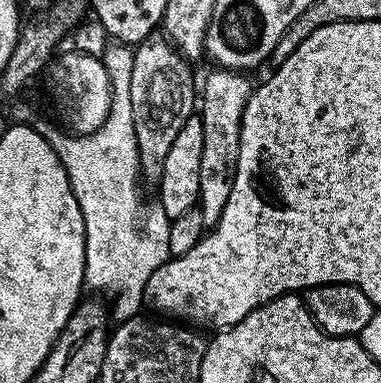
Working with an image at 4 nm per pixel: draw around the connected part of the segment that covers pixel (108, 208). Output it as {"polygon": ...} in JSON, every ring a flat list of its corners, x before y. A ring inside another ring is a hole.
{"polygon":[[110,43,110,48,103,53,103,61,110,78,111,94,110,113,106,121,93,133,81,135,70,134,60,127,44,133,45,140,55,150,59,162,63,162,63,170,67,170,67,178,71,182,71,190,79,202,79,210,83,210,83,226,85,227,85,283,86,289,94,288,97,292,106,292,113,296,111,312,118,321,129,320,138,315,143,308,143,297,147,278,159,270,169,255,169,221,165,213,154,210,145,220,145,212,141,209,141,167,139,166,139,146,135,146,135,117,131,111,131,66,133,65,133,48,128,44]]}

